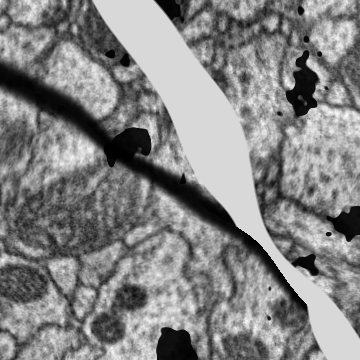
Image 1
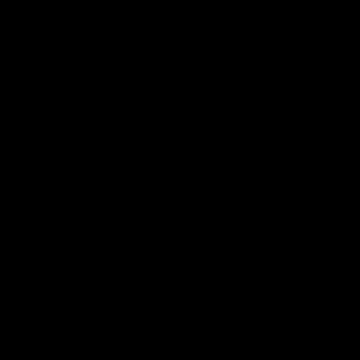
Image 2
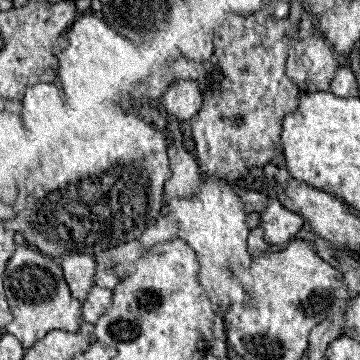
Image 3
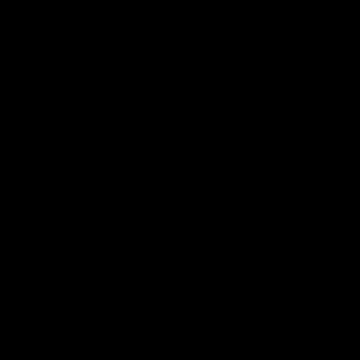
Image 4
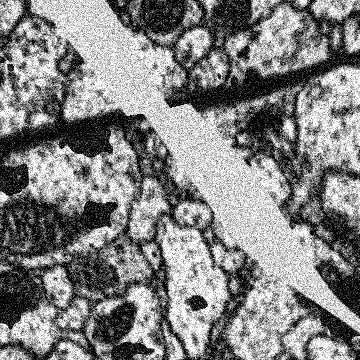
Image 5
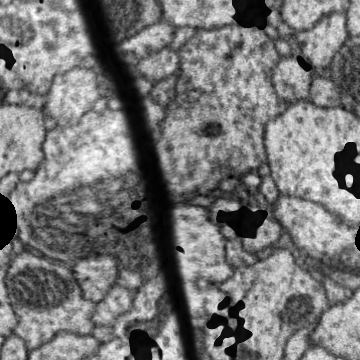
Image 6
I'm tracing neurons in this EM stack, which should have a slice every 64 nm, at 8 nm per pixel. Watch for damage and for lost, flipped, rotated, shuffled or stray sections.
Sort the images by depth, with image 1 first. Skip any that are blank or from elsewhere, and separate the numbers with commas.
1, 3, 6, 5

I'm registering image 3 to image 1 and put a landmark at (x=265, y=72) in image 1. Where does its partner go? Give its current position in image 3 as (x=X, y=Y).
(x=268, y=61)

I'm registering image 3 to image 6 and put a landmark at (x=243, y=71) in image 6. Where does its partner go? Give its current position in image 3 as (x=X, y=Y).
(x=266, y=61)

